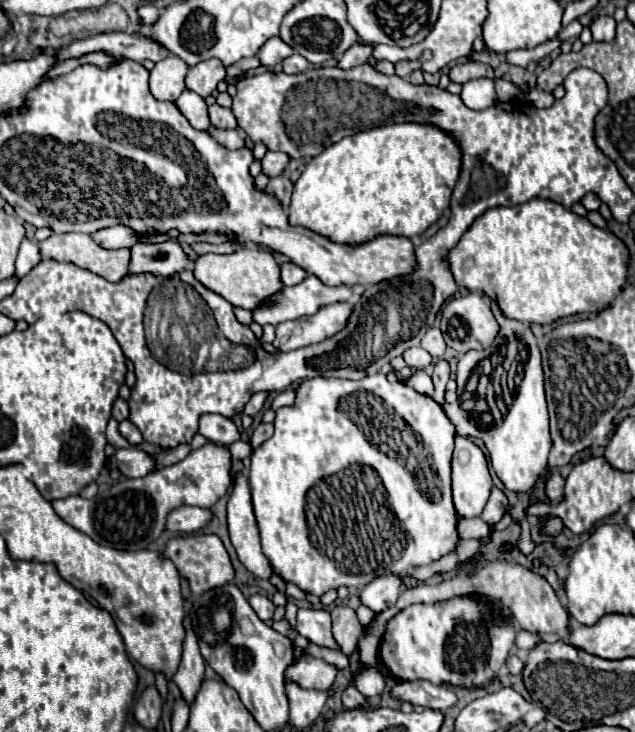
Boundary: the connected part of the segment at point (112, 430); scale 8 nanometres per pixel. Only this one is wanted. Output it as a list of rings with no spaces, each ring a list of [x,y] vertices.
[[[110,419],[110,421],[108,421],[108,425],[106,425],[106,439],[108,439],[112,445],[122,443],[122,447],[130,447],[130,445],[126,443],[126,439],[122,439],[122,437],[118,435],[118,421],[116,421],[116,419]]]

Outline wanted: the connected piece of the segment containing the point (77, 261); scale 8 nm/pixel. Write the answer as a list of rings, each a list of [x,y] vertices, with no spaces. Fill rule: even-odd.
[[[52,233],[46,241],[40,243],[42,259],[56,259],[64,263],[74,263],[80,269],[96,273],[106,281],[118,281],[128,275],[128,249],[106,251],[98,247],[90,235],[84,233]]]

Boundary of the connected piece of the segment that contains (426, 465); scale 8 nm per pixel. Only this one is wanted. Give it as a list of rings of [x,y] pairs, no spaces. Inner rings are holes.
[[[380,373],[358,381],[314,377],[298,387],[292,407],[276,411],[274,427],[274,435],[252,453],[248,483],[262,551],[284,581],[320,597],[342,585],[362,587],[384,573],[402,575],[410,567],[430,565],[458,545],[458,513],[450,491],[450,457],[456,431],[432,397],[420,395],[400,381],[390,383]],[[402,419],[414,431],[404,433]],[[410,471],[436,471],[440,485],[426,485],[422,491]]]

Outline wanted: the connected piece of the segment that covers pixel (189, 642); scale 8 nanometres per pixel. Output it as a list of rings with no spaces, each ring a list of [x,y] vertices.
[[[186,617],[184,619],[184,628],[186,639],[184,639],[184,653],[182,653],[182,663],[178,667],[178,673],[174,675],[174,683],[182,691],[182,699],[190,705],[204,681],[204,669],[206,661],[202,659],[198,651],[198,641],[191,626],[191,621]]]

